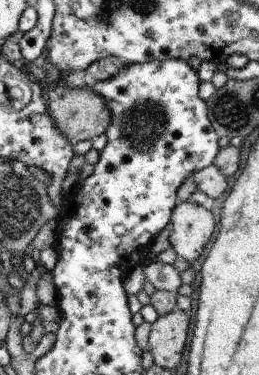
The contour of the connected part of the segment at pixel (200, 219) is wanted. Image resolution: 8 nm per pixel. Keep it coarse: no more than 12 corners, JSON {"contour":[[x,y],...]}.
{"contour":[[177,201],[170,245],[188,262],[215,231],[209,205]]}

